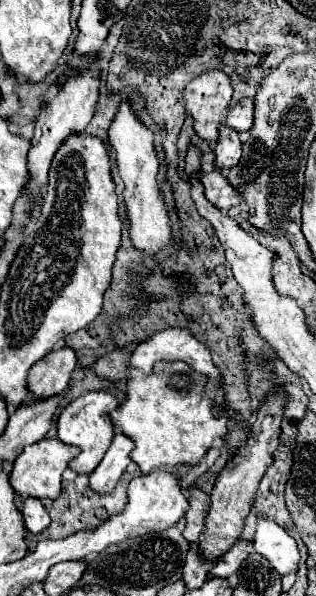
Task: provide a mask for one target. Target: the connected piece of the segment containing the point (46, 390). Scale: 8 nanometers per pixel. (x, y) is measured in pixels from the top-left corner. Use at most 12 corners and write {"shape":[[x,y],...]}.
{"shape":[[68,345],[30,369],[36,399],[62,395],[78,365]]}

